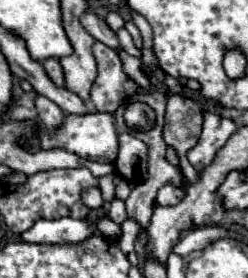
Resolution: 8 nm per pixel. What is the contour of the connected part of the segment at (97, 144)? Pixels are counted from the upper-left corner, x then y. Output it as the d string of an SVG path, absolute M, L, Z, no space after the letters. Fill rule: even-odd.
M93 112L93 114L69 114L65 116L65 124L57 132L43 132L39 148L65 148L69 152L75 152L81 158L91 158L95 162L107 162L113 164L117 158L119 142L117 142L117 130L115 130L115 118L109 112Z

